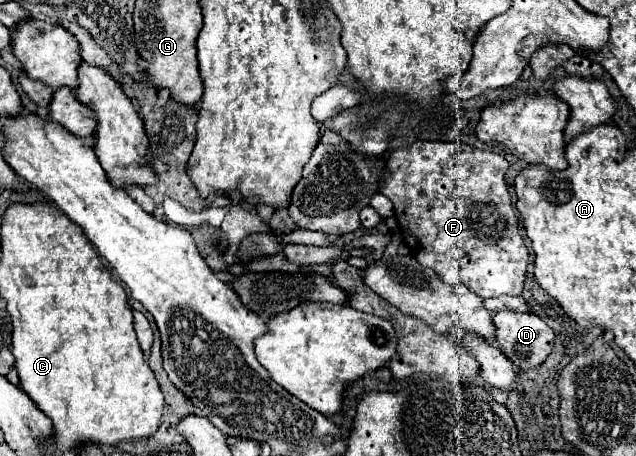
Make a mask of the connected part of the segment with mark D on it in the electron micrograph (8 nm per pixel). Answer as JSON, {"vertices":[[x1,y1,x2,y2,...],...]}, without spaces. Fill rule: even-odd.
{"vertices":[[501,310,493,316,493,322,497,326,497,342,499,348,503,348,503,354,509,354,511,362,519,366,519,370,529,370,539,366,547,354,553,348,555,332,545,324,545,320,531,312,513,312,513,310]]}

